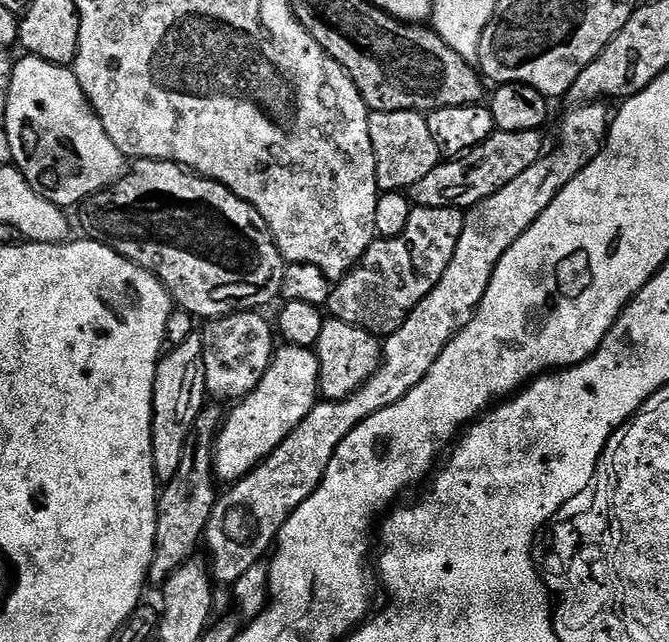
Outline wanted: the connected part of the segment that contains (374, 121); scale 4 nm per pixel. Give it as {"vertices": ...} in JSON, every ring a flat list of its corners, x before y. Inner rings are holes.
{"vertices":[[372,112,369,115,370,146,374,148,374,170,381,193,404,192,412,189,434,166,441,163,442,157,434,138,430,135,428,117,423,112]]}

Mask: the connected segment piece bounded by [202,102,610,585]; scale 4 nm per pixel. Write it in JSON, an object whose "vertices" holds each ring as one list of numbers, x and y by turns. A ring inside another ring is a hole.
{"vertices":[[585,102,569,107,569,112,561,118,560,129,556,132,556,148,549,147,540,159,530,166,530,170,522,170,522,174,518,174,514,182,506,182,502,190,490,194,490,198,467,209,462,234,458,238,454,258,450,258,450,266,446,266,446,274,442,274,442,278,438,278,438,286,434,286,434,290,430,290,430,294,426,294,426,298,422,298,422,302,414,306,406,322,402,322,402,326,398,326,398,330,383,341,380,365,375,374,358,391,344,400,318,402,306,414,306,418,298,422,296,429,284,439,282,446,274,449,243,480,235,481,229,487,232,488,229,492,219,493,214,510,210,514,210,522,202,537,203,547,208,547,206,560,210,565,213,581,217,585,238,583,264,555,264,559,269,555,286,518,290,518,290,514,298,506,302,506,302,502,306,502,306,498,310,498,314,490,318,490,326,474,326,466,330,466,330,458,334,458,334,450,338,450,338,446,344,441,346,434,350,434,350,430,354,430,362,421,370,418,370,414,378,414,378,410,386,410,386,406,394,406,394,402,406,398,406,394,410,394,410,390,414,390,414,386,418,386,418,382,422,382,422,378,430,374,430,366,438,362,438,354,442,354,444,347,470,322,477,306,482,302,482,294,486,294,486,286,490,286,490,278,502,254,506,254,506,250,514,246,518,237,540,217,542,210,546,210,546,206,554,202,558,193,599,154,610,127,610,111,608,112,606,105,604,102]]}

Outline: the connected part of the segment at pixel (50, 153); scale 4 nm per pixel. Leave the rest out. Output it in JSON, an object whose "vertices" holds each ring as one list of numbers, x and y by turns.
{"vertices":[[25,55,23,59,24,60,17,59,12,65,10,94,8,95,8,101,6,102,6,114,2,118,2,126,6,130,6,134,10,134,12,164,22,173,22,175,24,175,29,186,38,194,42,194,42,198,54,202,59,208,72,210,72,207,74,207,73,209,75,209,77,206,83,205,84,201,89,200,90,197,96,195,97,192,102,192,104,189,112,187,122,175,122,169,125,167,126,158,118,150,118,146,114,146,114,142,110,142,110,134,106,134,102,122,96,116,94,109,92,109,92,104,86,98,86,94,78,82,75,71,73,71,71,67,62,64,51,64,37,56]]}

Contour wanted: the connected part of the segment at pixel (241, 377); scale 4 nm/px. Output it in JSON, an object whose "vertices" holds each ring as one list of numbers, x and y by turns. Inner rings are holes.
{"vertices":[[256,310,232,312,229,316,217,316,209,319,202,328,204,337,204,387,207,395,216,400,239,402,249,396,262,382,266,370,272,361,274,328,268,320]]}

